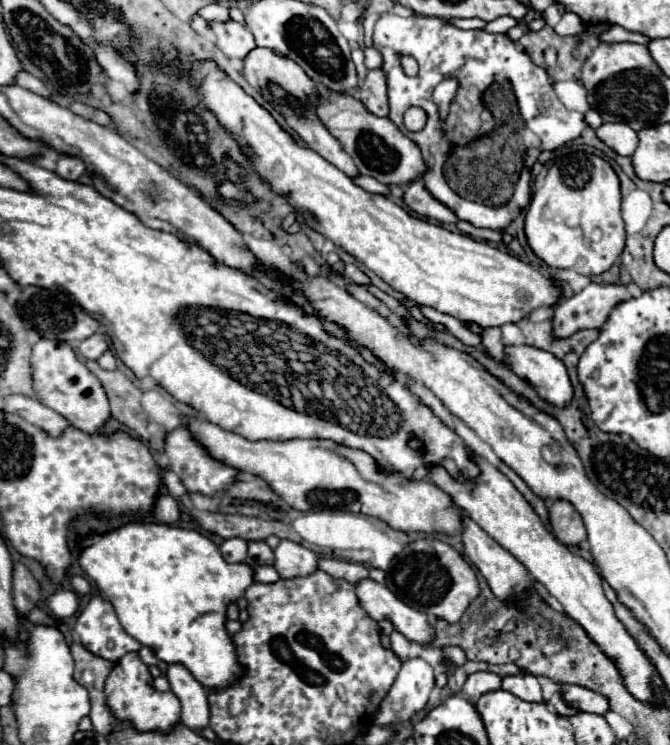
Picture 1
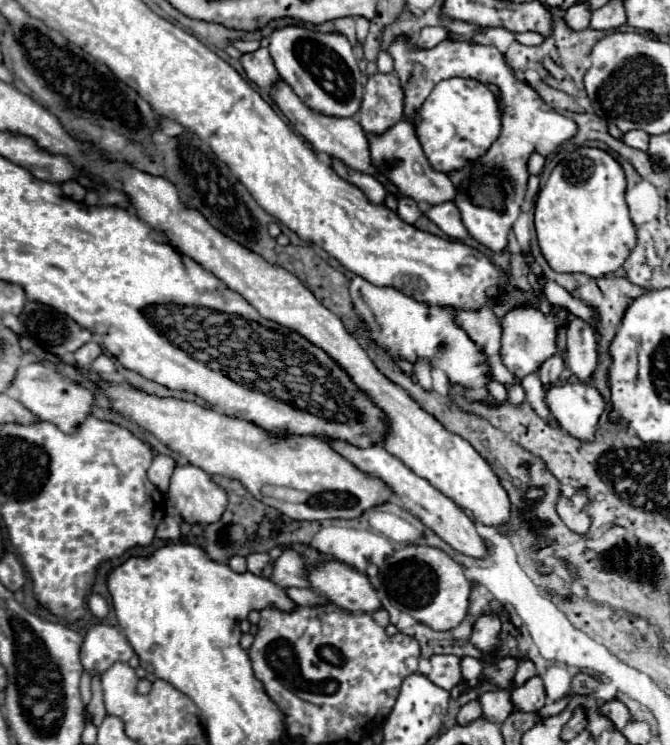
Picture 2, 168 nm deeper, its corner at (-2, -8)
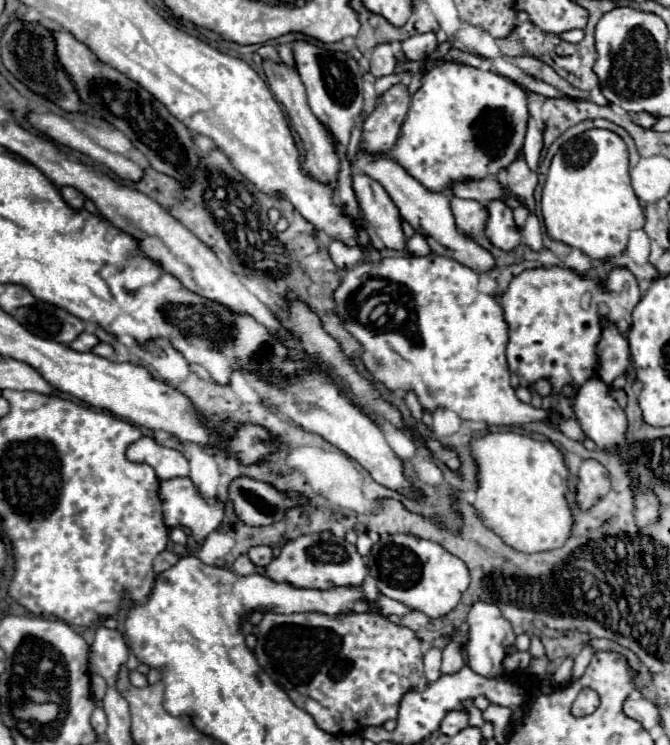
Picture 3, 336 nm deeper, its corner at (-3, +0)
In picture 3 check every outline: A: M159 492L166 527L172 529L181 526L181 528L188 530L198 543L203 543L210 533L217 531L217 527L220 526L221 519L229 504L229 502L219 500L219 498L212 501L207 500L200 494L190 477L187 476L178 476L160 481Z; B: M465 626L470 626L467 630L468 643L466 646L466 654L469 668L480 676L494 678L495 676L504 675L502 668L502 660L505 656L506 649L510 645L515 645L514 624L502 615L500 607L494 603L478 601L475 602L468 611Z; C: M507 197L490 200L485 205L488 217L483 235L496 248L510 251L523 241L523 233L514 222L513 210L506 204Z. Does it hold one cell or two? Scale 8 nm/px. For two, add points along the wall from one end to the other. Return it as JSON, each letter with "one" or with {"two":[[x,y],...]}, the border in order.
{"A":"one","B":"one","C":"one"}

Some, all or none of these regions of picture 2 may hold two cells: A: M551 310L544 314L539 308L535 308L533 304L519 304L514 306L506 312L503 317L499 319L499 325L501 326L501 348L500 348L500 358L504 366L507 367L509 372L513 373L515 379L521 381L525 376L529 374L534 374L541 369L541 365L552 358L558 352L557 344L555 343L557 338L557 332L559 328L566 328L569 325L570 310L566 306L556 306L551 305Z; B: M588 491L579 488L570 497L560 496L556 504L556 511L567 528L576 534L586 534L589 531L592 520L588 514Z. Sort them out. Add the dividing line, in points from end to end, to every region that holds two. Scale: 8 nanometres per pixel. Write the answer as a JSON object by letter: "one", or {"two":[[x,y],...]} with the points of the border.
{"A":"one","B":"one"}

